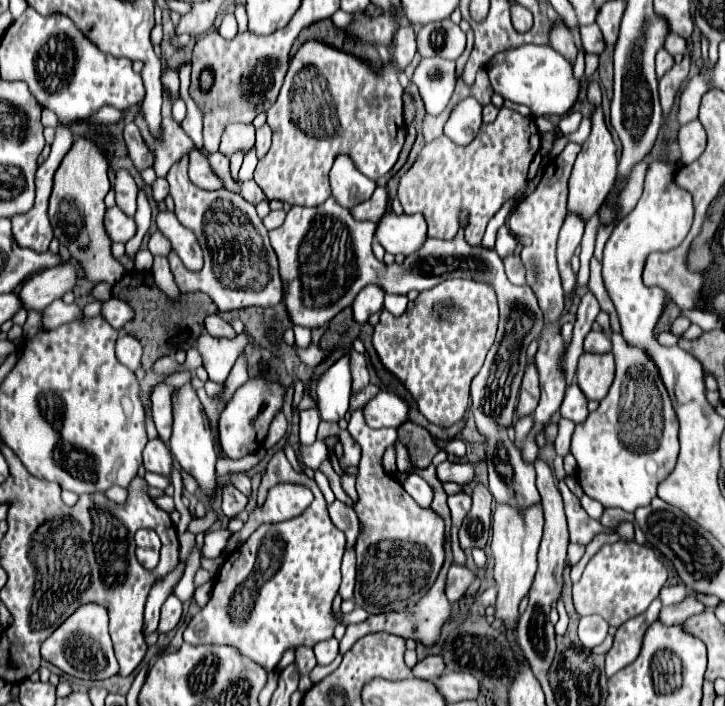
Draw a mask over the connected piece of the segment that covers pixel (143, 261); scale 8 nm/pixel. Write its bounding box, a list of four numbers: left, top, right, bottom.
[135,249,153,271]

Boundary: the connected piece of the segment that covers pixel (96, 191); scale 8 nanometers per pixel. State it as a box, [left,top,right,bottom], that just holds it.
[49,136,125,284]

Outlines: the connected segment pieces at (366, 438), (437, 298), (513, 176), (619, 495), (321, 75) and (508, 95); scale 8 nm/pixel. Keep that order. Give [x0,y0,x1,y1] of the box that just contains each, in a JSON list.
[[349,410,445,614],[373,278,499,428],[397,106,539,246],[571,332,679,512],[255,26,415,206],[487,44,579,116]]

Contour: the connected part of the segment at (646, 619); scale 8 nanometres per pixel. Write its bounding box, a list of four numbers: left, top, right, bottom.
[605,598,661,678]

